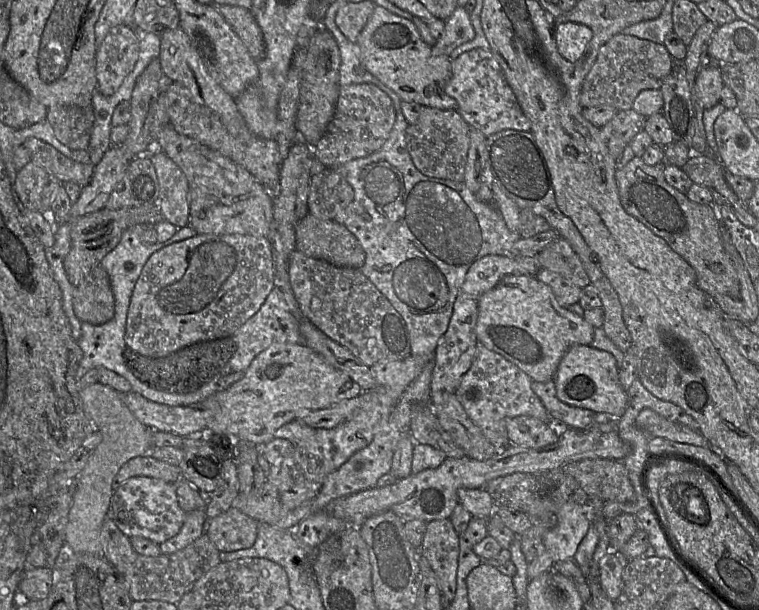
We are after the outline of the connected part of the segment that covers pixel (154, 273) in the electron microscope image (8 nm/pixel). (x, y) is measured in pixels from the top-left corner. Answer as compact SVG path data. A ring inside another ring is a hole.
M197 234L153 253L136 282L125 343L150 358L161 358L194 343L234 333L255 315L275 286L268 237Z

